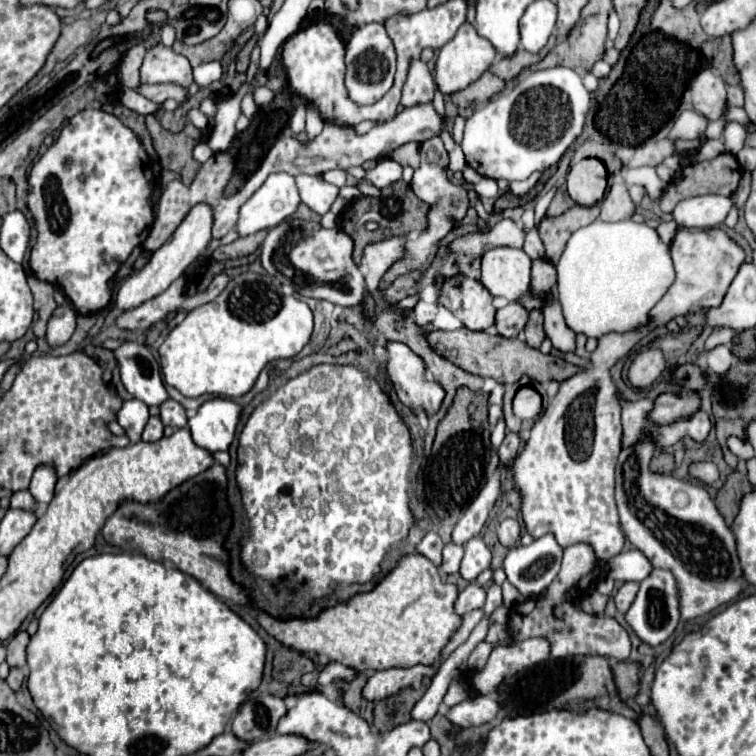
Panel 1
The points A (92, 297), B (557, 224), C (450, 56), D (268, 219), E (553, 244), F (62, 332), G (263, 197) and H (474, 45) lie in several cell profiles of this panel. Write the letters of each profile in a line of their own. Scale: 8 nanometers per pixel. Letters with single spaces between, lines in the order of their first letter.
A
B E
C H
D G
F

